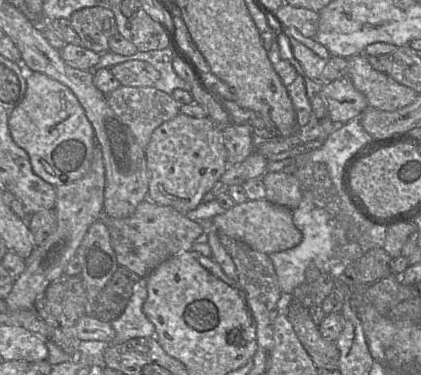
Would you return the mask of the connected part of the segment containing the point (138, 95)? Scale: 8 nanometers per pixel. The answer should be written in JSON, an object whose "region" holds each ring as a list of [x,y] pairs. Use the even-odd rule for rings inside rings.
{"region":[[[121,85],[115,91],[106,94],[106,99],[111,109],[129,127],[137,143],[143,149],[149,144],[151,135],[157,127],[181,113],[181,104],[171,95],[155,87],[130,87]]]}

